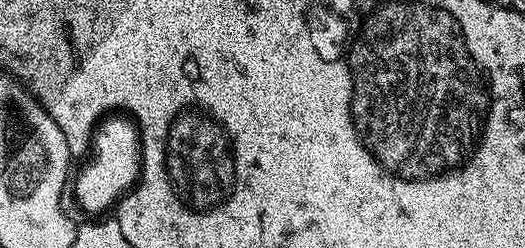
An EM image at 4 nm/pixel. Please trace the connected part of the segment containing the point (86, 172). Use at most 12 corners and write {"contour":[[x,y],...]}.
{"contour":[[136,124],[97,126],[91,161],[76,174],[84,214],[104,214],[138,182]]}

